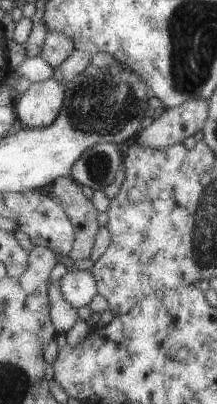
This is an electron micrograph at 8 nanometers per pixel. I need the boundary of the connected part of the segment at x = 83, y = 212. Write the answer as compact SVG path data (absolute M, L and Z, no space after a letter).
M57 177L51 183L51 194L55 195L53 199L65 211L74 230L74 241L67 255L74 261L88 258L99 227L95 219L98 212L91 199L85 198L77 183L67 177Z

